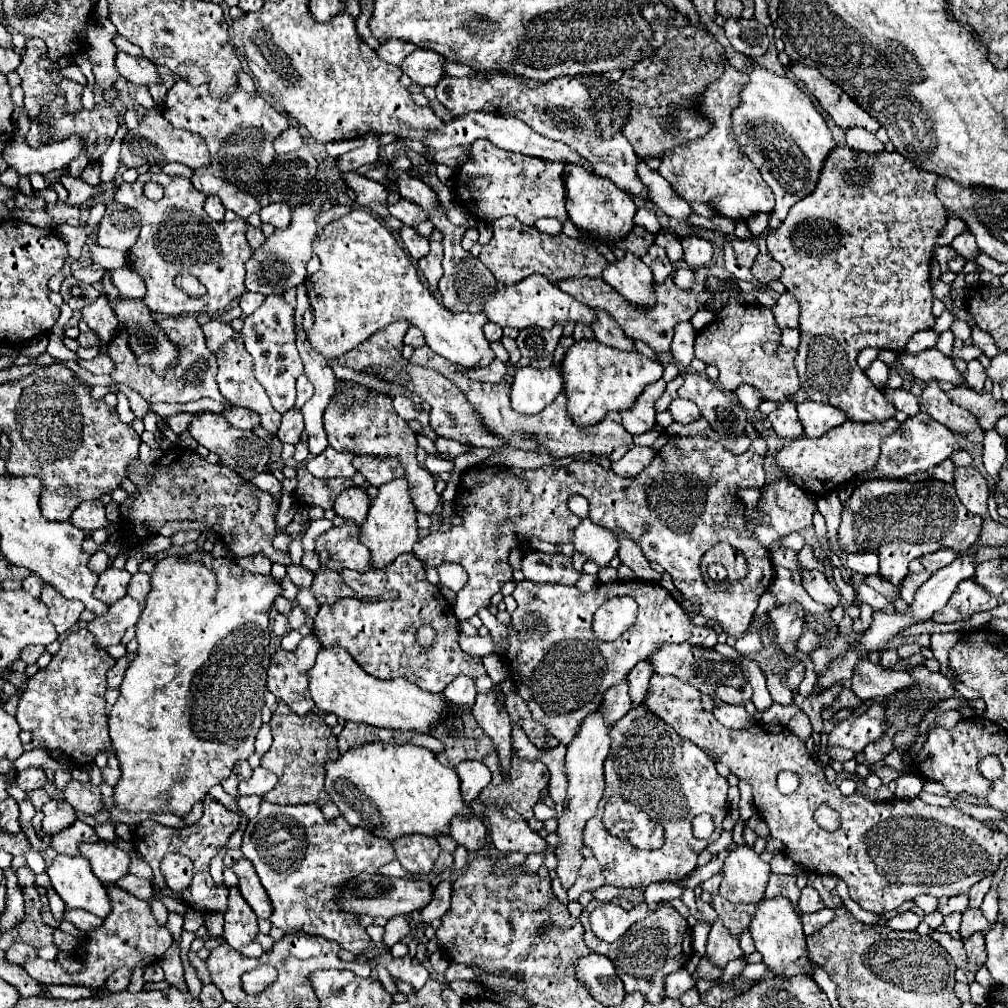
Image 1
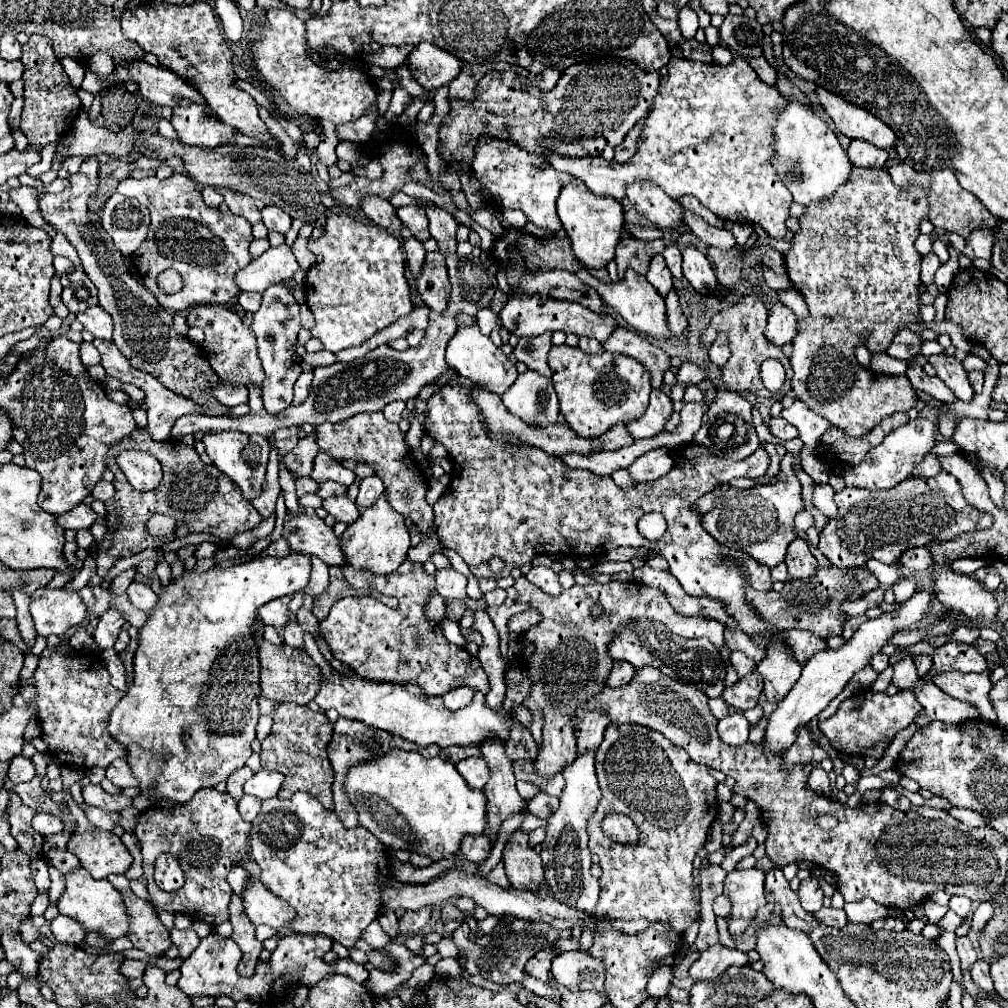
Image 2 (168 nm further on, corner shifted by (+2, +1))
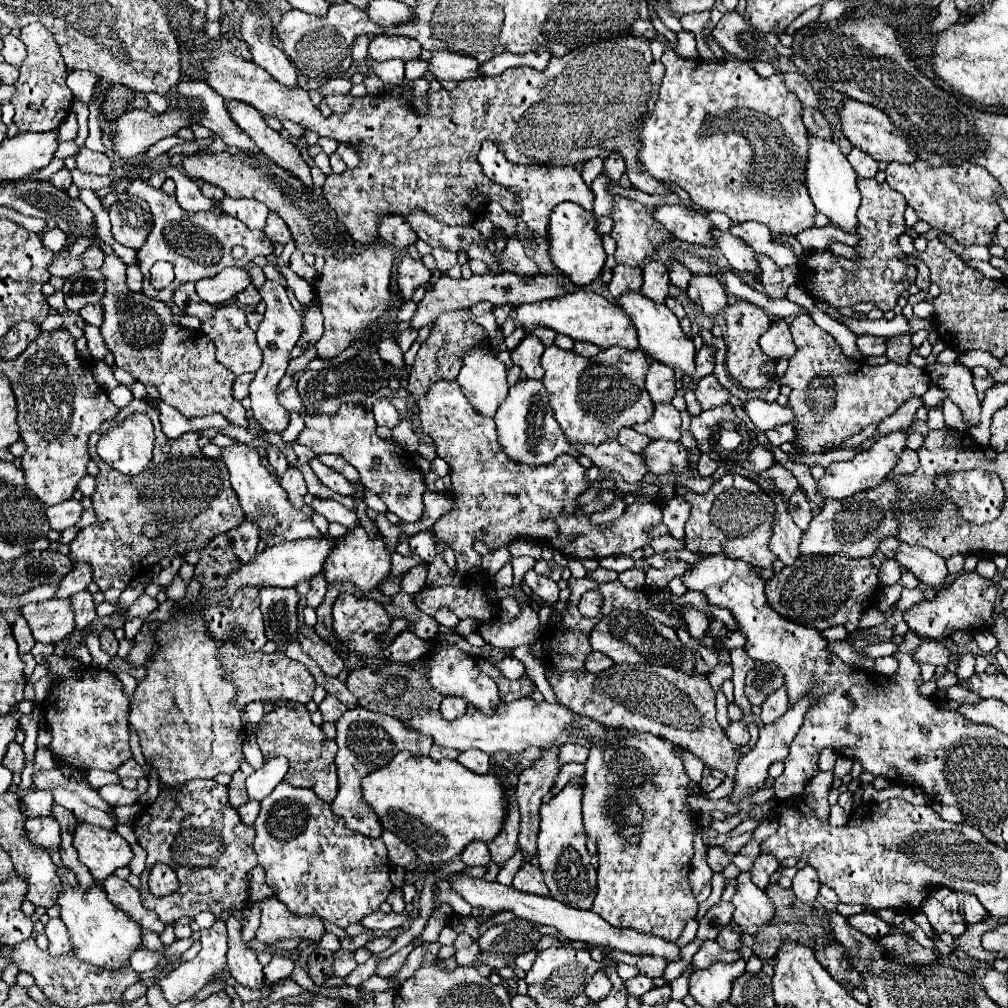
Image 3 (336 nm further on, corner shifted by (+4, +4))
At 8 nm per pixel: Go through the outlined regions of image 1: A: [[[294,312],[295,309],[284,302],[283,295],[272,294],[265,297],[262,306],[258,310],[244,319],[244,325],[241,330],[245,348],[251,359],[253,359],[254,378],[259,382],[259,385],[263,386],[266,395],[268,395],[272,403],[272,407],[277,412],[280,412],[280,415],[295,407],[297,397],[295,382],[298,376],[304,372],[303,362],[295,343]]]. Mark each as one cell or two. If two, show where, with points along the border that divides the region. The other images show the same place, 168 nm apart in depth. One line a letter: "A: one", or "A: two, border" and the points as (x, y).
A: one

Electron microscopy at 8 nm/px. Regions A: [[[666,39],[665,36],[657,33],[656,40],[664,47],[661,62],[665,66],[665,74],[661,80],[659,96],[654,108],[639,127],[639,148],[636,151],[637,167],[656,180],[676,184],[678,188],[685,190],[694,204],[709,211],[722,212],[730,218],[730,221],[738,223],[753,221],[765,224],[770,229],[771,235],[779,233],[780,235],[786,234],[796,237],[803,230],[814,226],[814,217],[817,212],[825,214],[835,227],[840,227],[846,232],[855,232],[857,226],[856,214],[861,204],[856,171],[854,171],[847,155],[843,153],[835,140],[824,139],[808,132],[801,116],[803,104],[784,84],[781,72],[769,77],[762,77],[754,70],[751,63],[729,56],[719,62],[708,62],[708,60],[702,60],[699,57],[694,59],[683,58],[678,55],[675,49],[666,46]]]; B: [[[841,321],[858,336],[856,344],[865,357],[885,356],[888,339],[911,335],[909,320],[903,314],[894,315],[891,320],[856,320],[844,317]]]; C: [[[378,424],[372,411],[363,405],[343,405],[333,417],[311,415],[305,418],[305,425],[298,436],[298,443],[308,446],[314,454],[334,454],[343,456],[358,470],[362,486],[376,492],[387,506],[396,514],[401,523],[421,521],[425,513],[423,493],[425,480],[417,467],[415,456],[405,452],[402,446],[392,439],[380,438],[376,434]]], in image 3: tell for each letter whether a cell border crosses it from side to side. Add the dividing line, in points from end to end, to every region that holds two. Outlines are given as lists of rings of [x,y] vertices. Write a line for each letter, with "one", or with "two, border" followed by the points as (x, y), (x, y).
A: two, border (808, 132), (806, 134), (803, 183), (817, 211)
B: two, border (858, 336), (871, 334), (889, 338)
C: one

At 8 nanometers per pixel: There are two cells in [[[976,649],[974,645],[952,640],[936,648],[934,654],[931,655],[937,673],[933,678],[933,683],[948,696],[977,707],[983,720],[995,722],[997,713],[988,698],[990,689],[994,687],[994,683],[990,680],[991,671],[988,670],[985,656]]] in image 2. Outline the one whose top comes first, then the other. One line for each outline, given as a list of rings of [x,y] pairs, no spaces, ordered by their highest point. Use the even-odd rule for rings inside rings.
[[[946,641],[931,655],[936,673],[958,671],[981,673],[987,671],[987,662],[974,645],[960,641]]]
[[[989,670],[981,673],[958,671],[937,673],[933,683],[948,696],[977,707],[983,720],[995,722],[997,713],[988,698],[990,689],[994,687],[994,683],[990,680],[990,673]]]

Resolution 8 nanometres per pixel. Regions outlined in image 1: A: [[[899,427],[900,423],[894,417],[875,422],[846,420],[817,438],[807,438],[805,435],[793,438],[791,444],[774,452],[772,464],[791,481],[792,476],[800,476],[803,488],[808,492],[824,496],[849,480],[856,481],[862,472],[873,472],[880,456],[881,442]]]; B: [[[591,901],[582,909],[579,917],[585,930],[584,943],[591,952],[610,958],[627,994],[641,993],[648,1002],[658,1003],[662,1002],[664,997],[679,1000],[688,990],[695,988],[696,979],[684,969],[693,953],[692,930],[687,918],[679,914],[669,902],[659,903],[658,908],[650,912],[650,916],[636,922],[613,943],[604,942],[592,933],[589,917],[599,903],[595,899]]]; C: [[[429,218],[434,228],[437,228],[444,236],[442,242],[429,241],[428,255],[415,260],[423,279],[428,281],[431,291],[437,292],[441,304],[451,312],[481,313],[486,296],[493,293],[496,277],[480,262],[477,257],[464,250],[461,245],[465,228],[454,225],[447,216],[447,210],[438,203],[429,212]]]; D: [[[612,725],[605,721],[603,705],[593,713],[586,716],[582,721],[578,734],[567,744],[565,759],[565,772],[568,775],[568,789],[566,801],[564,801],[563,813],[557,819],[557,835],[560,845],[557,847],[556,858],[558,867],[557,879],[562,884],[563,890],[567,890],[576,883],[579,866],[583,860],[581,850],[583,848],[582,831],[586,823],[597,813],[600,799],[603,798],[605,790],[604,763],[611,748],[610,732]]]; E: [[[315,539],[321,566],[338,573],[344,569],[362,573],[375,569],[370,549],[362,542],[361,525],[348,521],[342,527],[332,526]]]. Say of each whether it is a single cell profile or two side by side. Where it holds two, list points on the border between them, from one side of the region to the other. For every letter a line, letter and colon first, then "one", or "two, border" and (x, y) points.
A: one
B: two, border (683, 968), (681, 967), (669, 973), (664, 978), (662, 990), (665, 996)
C: two, border (441, 242), (442, 275), (438, 280), (437, 291)
D: one
E: one

